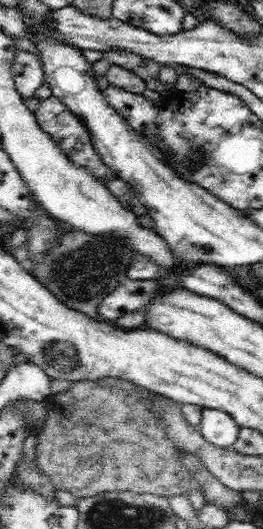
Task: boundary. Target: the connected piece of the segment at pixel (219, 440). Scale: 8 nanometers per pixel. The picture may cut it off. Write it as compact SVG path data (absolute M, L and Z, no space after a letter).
M208 408L202 410L200 428L204 440L220 448L234 446L241 431L228 412Z

